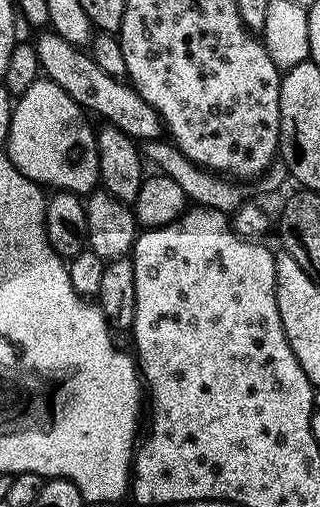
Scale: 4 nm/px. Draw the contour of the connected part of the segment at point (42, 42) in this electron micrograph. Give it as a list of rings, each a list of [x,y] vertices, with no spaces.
[[[43,32],[39,38],[34,38],[33,44],[40,70],[45,74],[46,80],[57,83],[57,87],[64,89],[88,114],[96,113],[97,116],[104,117],[104,122],[116,125],[131,137],[155,139],[164,132],[165,126],[159,112],[145,101],[134,85],[109,75],[109,71],[101,71],[90,52],[84,51],[80,46],[61,39],[61,35],[56,33]]]

